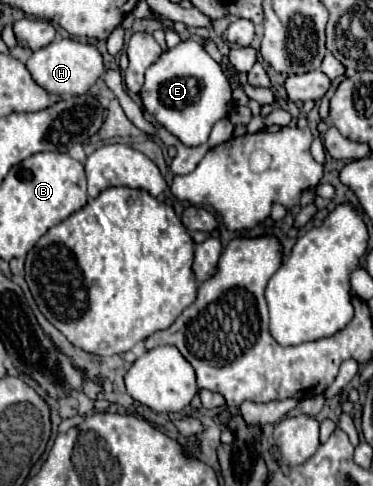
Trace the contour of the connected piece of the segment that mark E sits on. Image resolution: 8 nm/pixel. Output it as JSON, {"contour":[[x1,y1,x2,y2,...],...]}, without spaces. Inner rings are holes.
{"contour":[[182,40,152,62,146,70,146,82,140,96,144,108,182,144,200,146,208,140,214,122,228,116,232,90,222,68,212,60,204,46,196,40]]}

